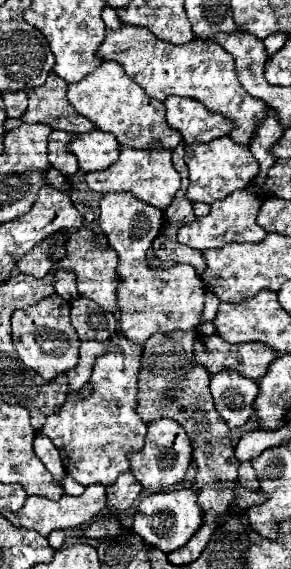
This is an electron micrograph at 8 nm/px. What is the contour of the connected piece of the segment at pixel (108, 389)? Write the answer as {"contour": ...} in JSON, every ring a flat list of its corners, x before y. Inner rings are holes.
{"contour":[[120,332,116,336,112,336,112,342,120,342,122,352,108,352,108,354,96,358,96,364,92,368,92,376,88,380,88,386,92,388,90,396,82,398,80,392,68,392,66,402,54,414,50,414,44,422,44,426,38,430,40,436,50,438,54,442,54,446,60,450,66,474,72,476,82,486,90,486,90,484,110,486,118,478,120,472,130,468,128,456,142,448,144,436,146,436,146,422,136,412,136,406,138,406,138,398,136,398,138,396,138,372,140,372,142,346,126,342]]}

